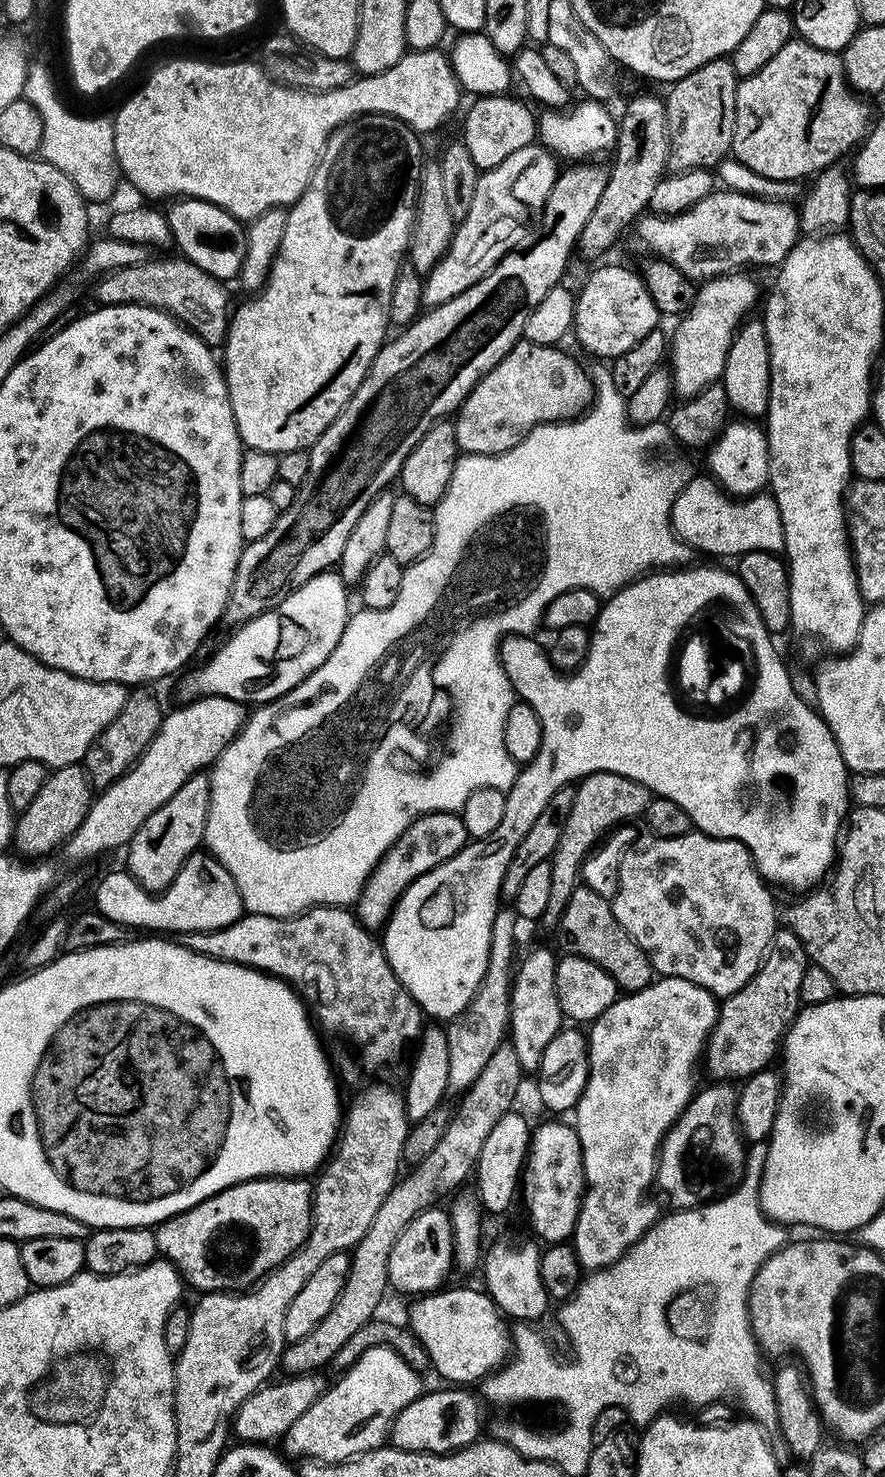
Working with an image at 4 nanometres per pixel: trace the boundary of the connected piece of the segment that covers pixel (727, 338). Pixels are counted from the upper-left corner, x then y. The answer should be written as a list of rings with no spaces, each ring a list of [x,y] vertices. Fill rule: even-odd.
[[[747,271],[729,272],[726,276],[716,276],[713,280],[703,281],[697,287],[696,296],[687,312],[679,317],[676,333],[670,336],[670,371],[672,373],[672,390],[677,397],[687,398],[696,396],[703,388],[709,388],[723,377],[726,366],[726,354],[730,350],[730,342],[736,329],[744,323],[748,312],[756,304],[760,296],[760,288],[756,280]]]

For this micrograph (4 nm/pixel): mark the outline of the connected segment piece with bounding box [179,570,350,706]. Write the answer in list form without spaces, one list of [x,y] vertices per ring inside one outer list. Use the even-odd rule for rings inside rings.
[[[335,571],[318,573],[310,582],[306,582],[298,590],[294,590],[276,608],[263,612],[258,618],[248,620],[239,625],[231,633],[225,644],[221,643],[211,656],[203,661],[197,672],[192,672],[180,684],[180,700],[187,702],[200,696],[221,696],[237,700],[245,706],[263,706],[280,699],[290,690],[301,684],[338,646],[342,638],[342,630],[348,624],[350,607],[348,608],[348,592],[344,580]]]

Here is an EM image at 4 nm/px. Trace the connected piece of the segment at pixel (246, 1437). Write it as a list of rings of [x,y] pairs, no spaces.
[[[292,1374],[284,1378],[288,1380],[280,1380],[277,1384],[269,1382],[250,1394],[250,1398],[240,1403],[230,1421],[235,1439],[261,1446],[271,1445],[271,1440],[279,1441],[290,1430],[290,1426],[294,1426],[294,1422],[298,1422],[298,1418],[302,1418],[302,1414],[306,1414],[306,1410],[310,1410],[310,1406],[314,1406],[316,1399],[324,1393],[326,1381],[322,1377],[320,1374]]]

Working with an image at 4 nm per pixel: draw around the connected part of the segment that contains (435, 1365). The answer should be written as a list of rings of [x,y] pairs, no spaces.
[[[479,1287],[447,1288],[421,1295],[406,1324],[418,1342],[426,1346],[432,1368],[440,1371],[444,1382],[452,1386],[472,1386],[475,1380],[476,1383],[483,1381],[509,1359],[513,1351],[510,1328],[487,1291]]]

